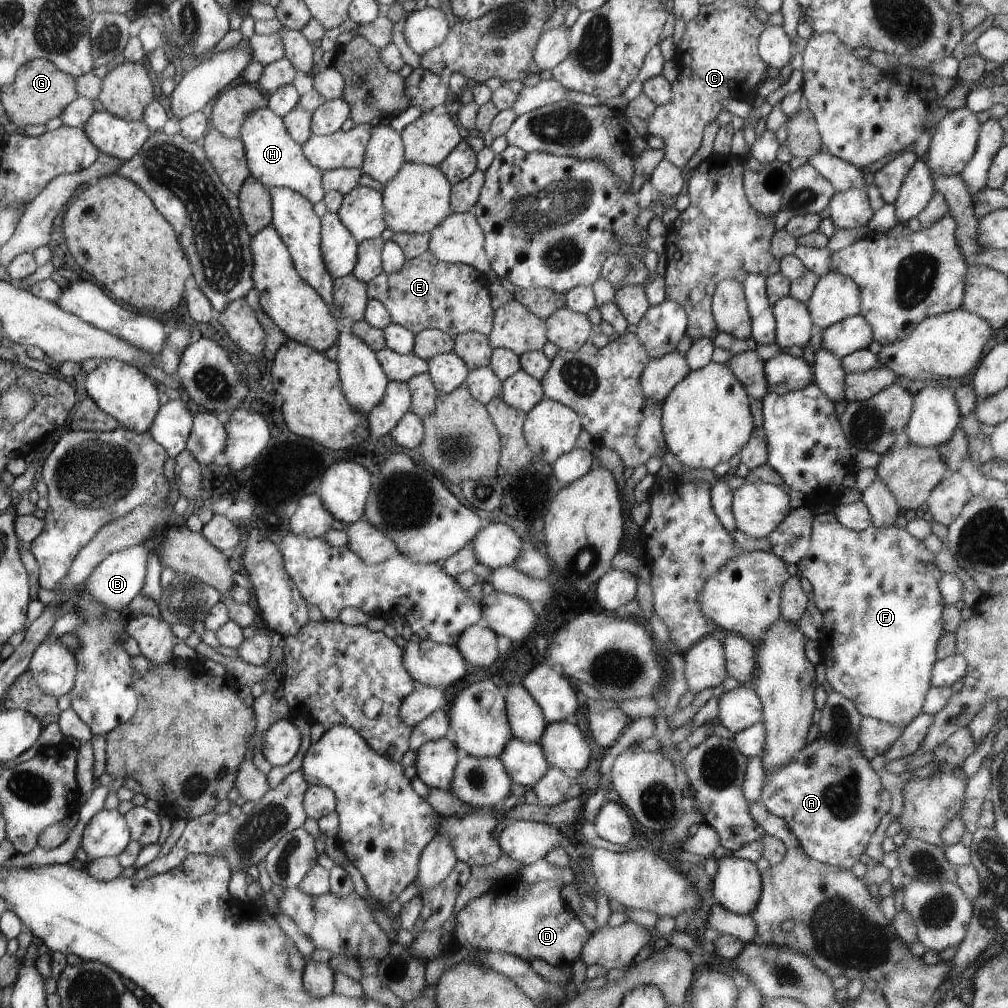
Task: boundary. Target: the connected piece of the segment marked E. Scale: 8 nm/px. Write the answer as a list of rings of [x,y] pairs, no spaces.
[[[428,250],[413,259],[406,259],[404,266],[397,273],[382,272],[374,280],[367,282],[367,295],[369,299],[379,300],[387,308],[392,323],[411,330],[415,335],[422,333],[424,329],[438,329],[452,338],[468,331],[489,335],[493,329],[492,316],[495,316],[488,294],[489,280],[486,274],[473,266],[444,262]]]

